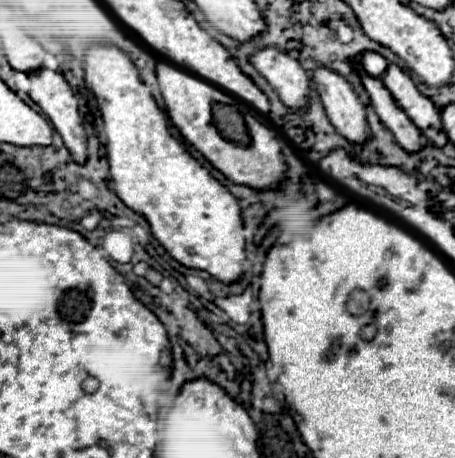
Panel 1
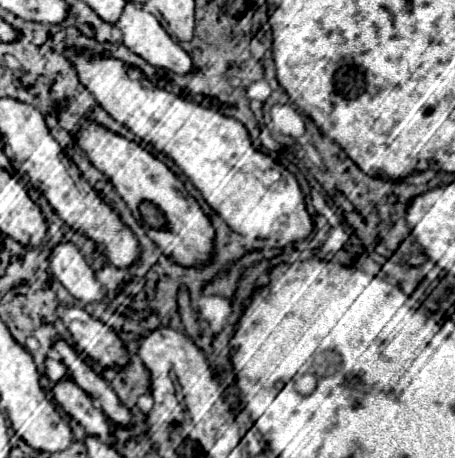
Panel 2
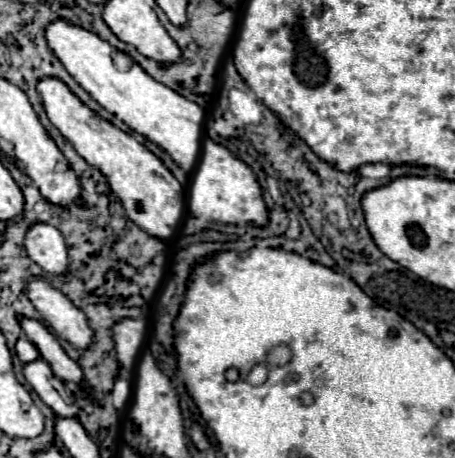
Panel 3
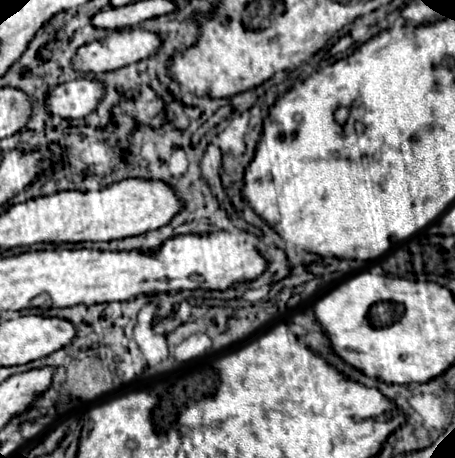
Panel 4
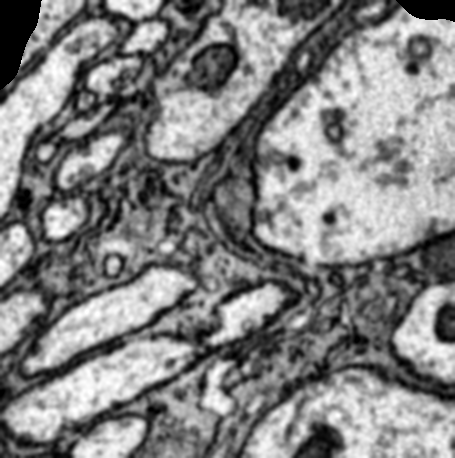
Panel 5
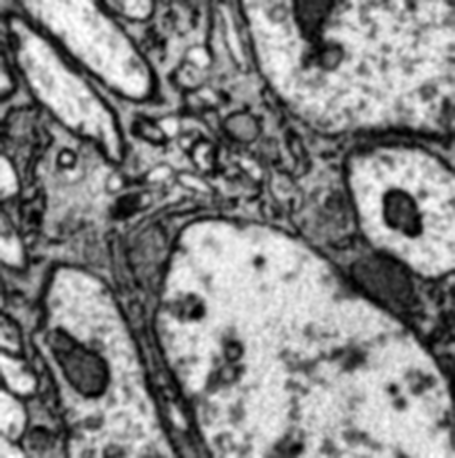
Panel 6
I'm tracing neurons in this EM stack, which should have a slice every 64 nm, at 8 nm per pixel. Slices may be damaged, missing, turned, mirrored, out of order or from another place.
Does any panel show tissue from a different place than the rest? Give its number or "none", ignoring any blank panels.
none

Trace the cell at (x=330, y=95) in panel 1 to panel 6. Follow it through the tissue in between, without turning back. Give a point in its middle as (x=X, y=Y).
(x=1, y=240)

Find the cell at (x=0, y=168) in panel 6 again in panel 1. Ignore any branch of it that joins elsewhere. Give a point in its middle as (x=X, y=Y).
(x=290, y=80)

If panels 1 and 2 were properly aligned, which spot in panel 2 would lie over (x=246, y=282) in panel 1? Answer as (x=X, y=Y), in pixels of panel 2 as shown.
(x=319, y=250)

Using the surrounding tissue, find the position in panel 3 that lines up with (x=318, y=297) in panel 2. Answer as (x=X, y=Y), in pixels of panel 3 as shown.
(x=276, y=290)

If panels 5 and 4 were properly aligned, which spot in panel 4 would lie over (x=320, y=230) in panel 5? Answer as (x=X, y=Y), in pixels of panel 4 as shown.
(x=296, y=209)

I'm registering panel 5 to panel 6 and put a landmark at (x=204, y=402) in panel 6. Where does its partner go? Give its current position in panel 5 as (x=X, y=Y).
(x=325, y=81)

